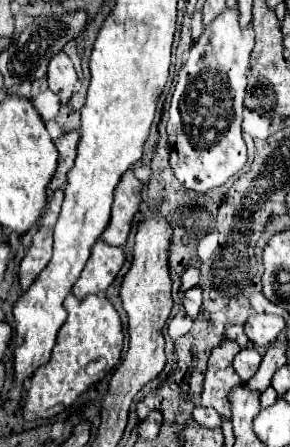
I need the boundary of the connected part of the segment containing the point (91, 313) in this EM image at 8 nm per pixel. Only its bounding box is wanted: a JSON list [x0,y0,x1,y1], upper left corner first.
[22,295,124,419]

